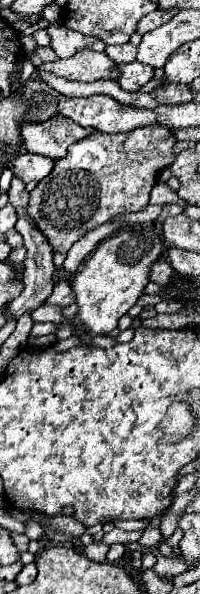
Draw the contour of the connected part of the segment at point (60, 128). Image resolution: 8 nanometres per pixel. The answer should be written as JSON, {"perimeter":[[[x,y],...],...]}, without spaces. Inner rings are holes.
{"perimeter":[[[55,115],[43,123],[23,123],[21,135],[23,145],[29,153],[45,155],[51,159],[61,159],[67,155],[67,147],[83,137],[91,135],[93,127],[83,129],[81,125],[65,119],[63,115]]]}

